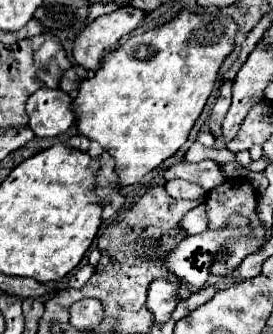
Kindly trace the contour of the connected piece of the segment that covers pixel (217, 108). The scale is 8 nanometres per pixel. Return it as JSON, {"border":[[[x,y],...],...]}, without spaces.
{"border":[[[225,82],[225,84],[221,86],[219,96],[217,96],[217,102],[215,102],[209,118],[209,127],[215,137],[214,148],[216,149],[221,149],[221,144],[223,144],[221,126],[227,110],[229,110],[229,104],[231,104],[231,84],[233,84],[233,82]]]}

